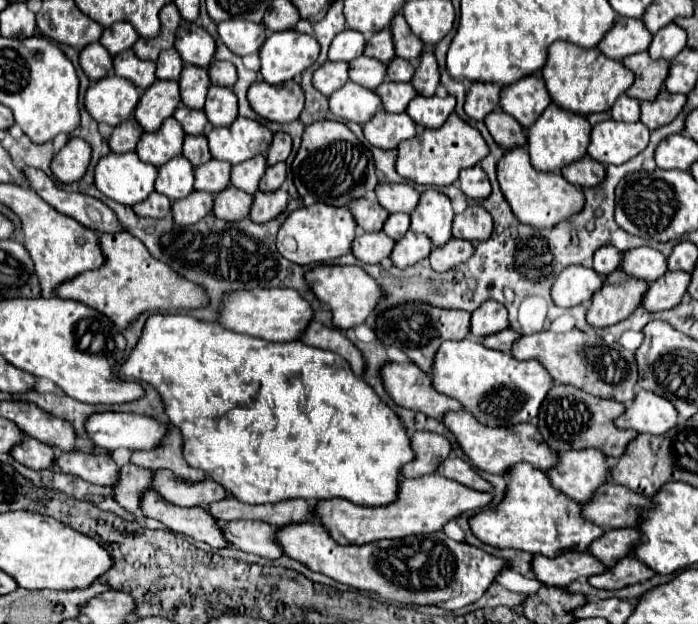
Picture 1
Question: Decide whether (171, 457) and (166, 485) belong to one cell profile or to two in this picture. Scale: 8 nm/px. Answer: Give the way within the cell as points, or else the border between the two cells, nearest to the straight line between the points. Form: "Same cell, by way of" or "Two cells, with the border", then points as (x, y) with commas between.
Two cells, with the border (154, 472), (169, 470), (175, 474), (175, 477), (192, 482), (204, 481), (208, 478)

